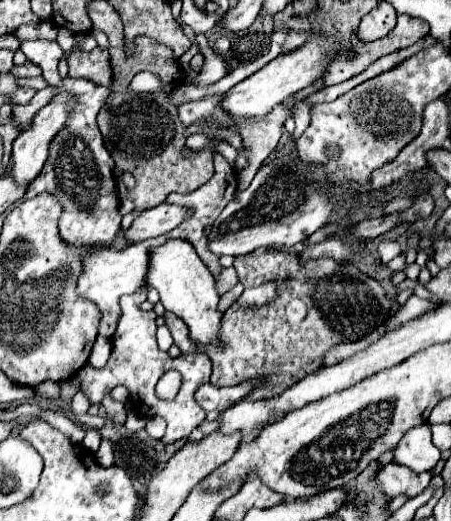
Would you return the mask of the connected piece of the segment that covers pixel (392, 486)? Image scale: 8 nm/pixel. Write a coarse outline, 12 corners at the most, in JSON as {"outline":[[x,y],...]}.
{"outline":[[386,464],[376,474],[388,498],[418,496],[430,484],[430,472]]}

